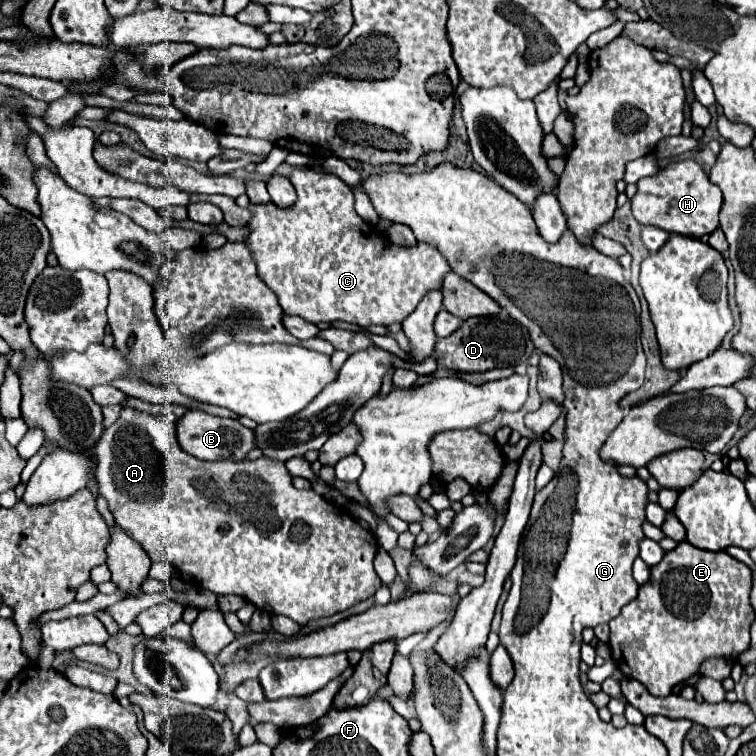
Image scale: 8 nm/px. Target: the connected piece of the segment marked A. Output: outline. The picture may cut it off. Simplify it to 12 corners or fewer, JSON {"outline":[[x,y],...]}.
{"outline":[[172,412],[96,444],[116,524],[298,626],[380,588],[376,536],[284,462],[202,462]]}

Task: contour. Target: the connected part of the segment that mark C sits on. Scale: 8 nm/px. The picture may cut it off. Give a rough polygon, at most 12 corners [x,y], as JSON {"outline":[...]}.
{"outline":[[294,168],[292,208],[250,204],[258,274],[288,316],[404,322],[440,290],[334,174]]}

